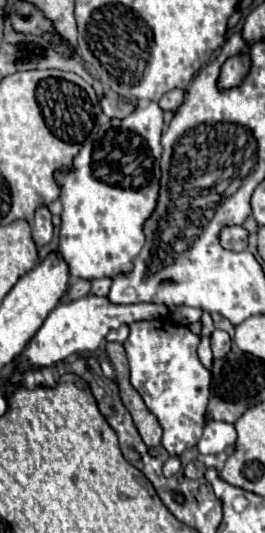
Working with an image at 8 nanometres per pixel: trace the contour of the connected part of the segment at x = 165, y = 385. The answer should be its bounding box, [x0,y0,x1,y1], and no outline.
[125,320,211,476]

